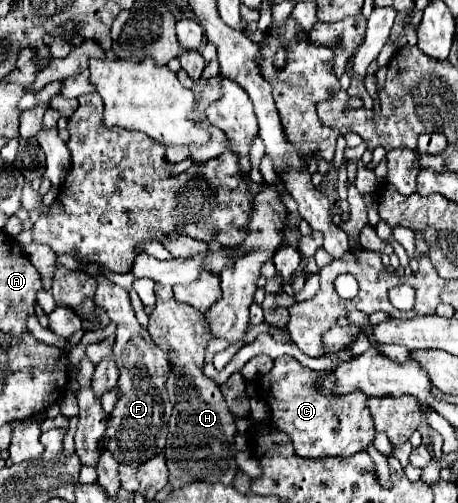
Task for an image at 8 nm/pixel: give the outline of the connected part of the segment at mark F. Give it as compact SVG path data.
M95 275L97 293L95 303L103 307L111 321L117 323L117 341L113 345L115 363L119 369L119 399L115 409L109 415L107 433L103 435L101 449L107 449L119 463L129 463L131 467L139 467L145 459L153 455L161 455L165 451L167 441L167 421L171 415L171 403L165 391L165 379L169 375L169 363L165 353L151 341L149 331L143 329L135 317L129 295L119 285L109 279Z

